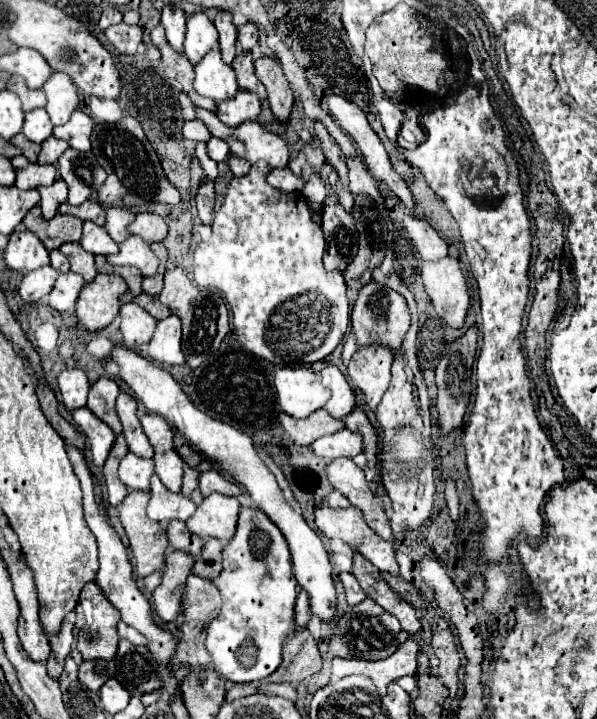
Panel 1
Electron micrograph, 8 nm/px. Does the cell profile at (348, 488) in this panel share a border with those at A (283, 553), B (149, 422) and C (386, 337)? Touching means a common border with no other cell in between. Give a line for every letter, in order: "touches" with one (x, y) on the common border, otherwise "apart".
A: apart
B: apart
C: apart

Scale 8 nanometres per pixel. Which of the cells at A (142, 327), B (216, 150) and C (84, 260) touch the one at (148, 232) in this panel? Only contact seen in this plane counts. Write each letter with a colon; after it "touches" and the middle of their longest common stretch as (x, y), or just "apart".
A: apart
B: apart
C: apart

